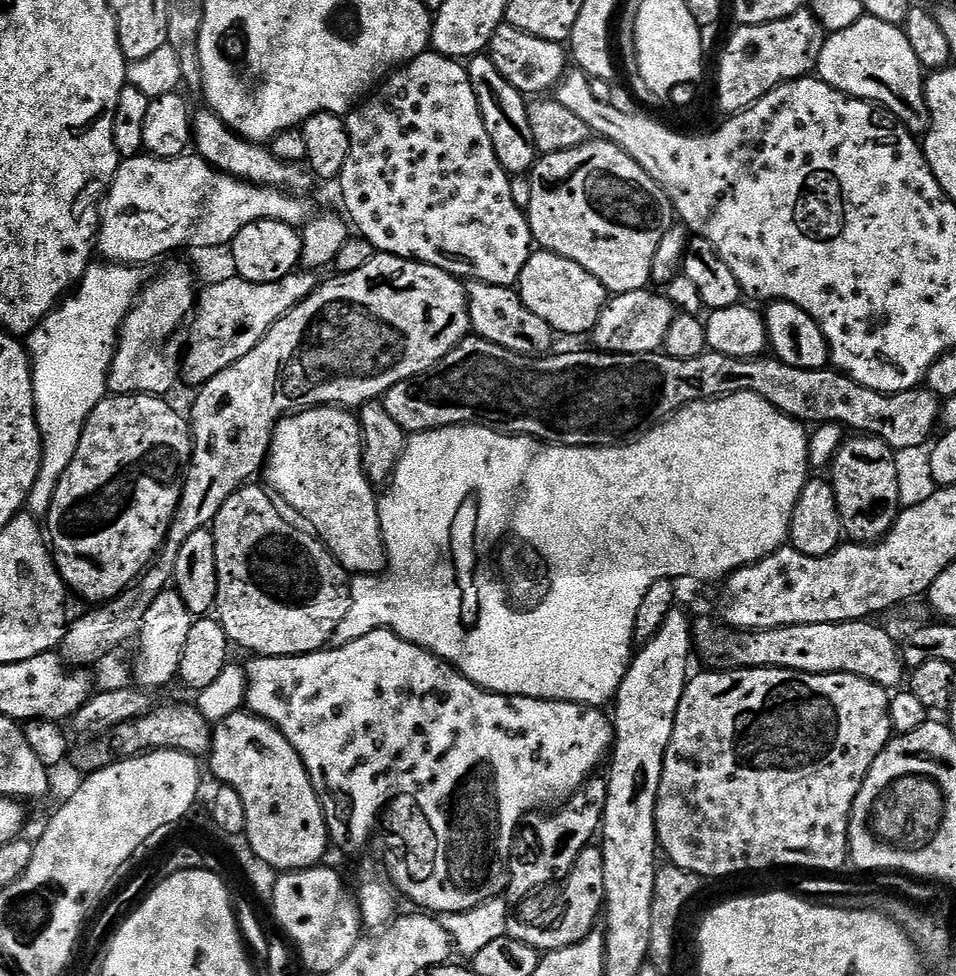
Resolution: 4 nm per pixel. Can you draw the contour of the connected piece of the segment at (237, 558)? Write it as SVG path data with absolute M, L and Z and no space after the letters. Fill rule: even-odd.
M256 482L249 483L247 486L238 489L218 510L218 514L212 520L210 531L214 538L216 547L216 561L218 562L218 594L216 595L216 607L214 609L215 619L226 630L229 641L240 648L245 648L248 654L258 656L308 656L311 652L319 652L335 637L338 626L346 618L346 610L350 610L352 601L352 580L350 573L346 571L330 554L330 550L315 535L307 531L299 532L296 528L288 525L288 520L268 501L270 492L267 487L259 488Z

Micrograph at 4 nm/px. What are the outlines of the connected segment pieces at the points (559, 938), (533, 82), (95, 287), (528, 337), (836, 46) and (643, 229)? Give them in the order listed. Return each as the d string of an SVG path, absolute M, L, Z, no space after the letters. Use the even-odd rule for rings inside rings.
M599 847L584 848L576 856L572 868L568 868L566 875L572 880L568 884L568 916L564 916L564 924L560 928L548 928L548 932L528 932L528 924L508 924L506 933L510 938L518 942L526 942L526 946L534 946L541 954L553 952L566 946L574 946L574 942L582 942L597 927L604 911L604 891L606 890L606 870L602 864L602 854Z
M507 22L494 30L494 38L490 38L486 54L492 59L494 66L498 66L498 74L502 74L502 78L506 78L506 82L510 82L514 90L524 93L528 98L551 93L570 68L570 52L561 41L538 38Z
M111 262L89 263L75 289L76 296L56 307L26 337L28 359L32 361L32 386L36 425L42 442L42 462L38 478L28 495L26 511L37 518L47 517L54 490L66 474L66 466L78 454L84 424L94 406L108 392L108 369L116 354L116 345L124 319L139 297L145 283L139 267Z
M473 280L467 285L467 290L472 332L475 335L523 356L546 356L553 351L552 328L542 322L542 318L538 318L538 314L534 314L534 310L530 310L526 302L522 302L515 287L494 286L481 280Z
M865 14L854 26L831 33L816 63L819 79L855 100L871 100L892 113L913 136L928 134L932 119L924 97L925 69L920 67L903 27Z
M590 138L585 144L578 145L577 148L567 148L561 152L550 152L541 155L537 159L535 168L530 173L530 179L532 182L530 186L530 206L526 210L526 215L528 225L532 231L533 241L543 251L553 252L562 258L570 258L574 262L578 262L578 266L590 270L590 274L594 274L594 278L598 278L598 282L602 282L602 286L612 294L642 290L652 284L654 253L658 251L658 242L662 242L664 235L674 226L677 214L676 209L672 207L672 198L668 195L664 185L654 178L650 178L650 174L646 174L646 170L642 170L642 166L638 166L638 162L634 162L634 158L630 158L630 154L626 154L614 142Z

